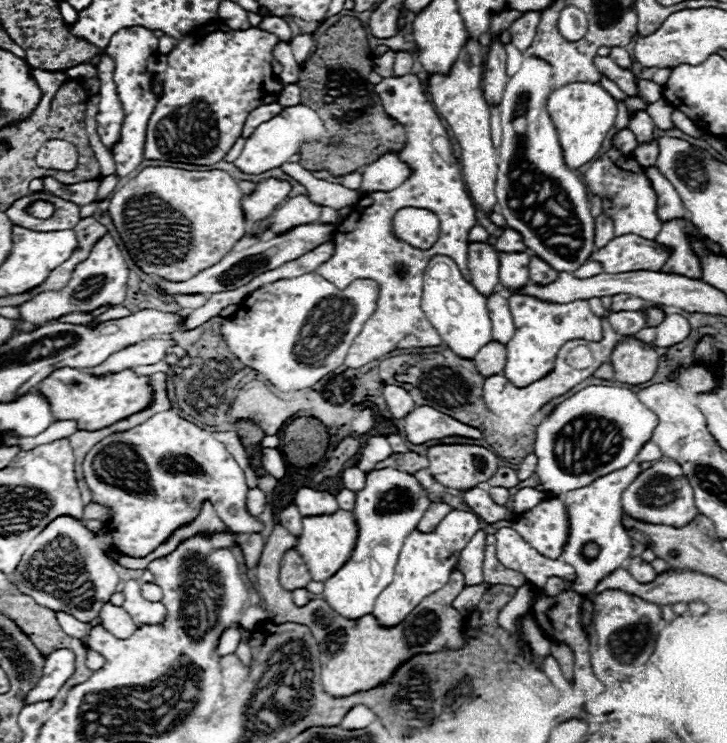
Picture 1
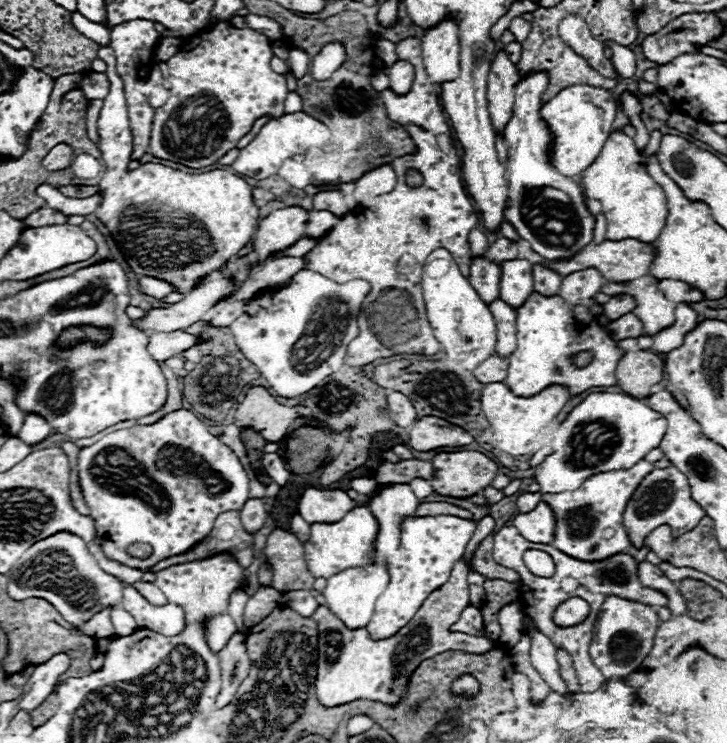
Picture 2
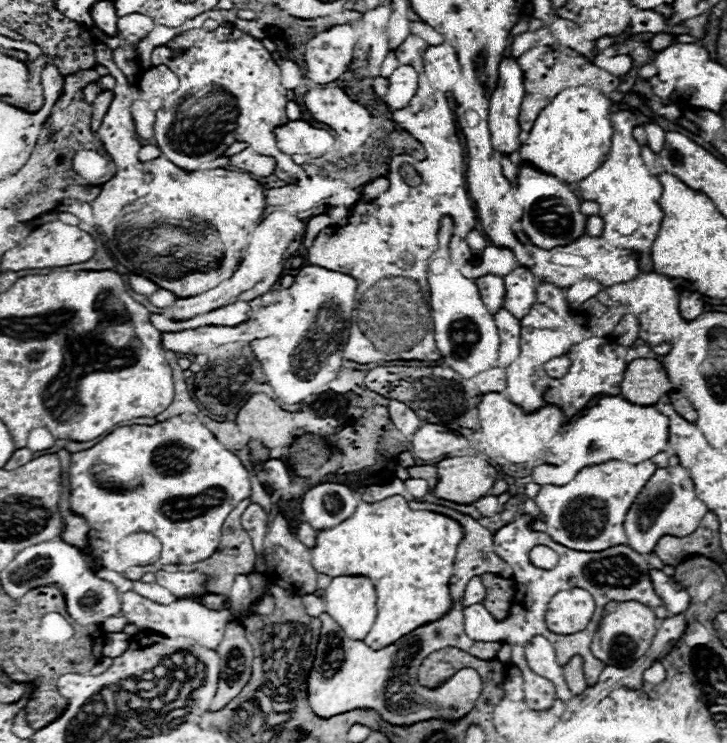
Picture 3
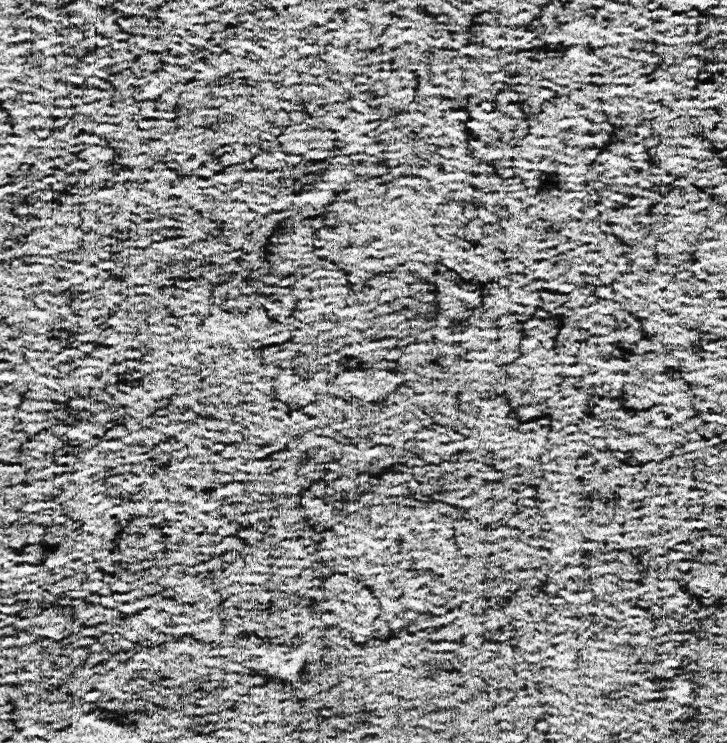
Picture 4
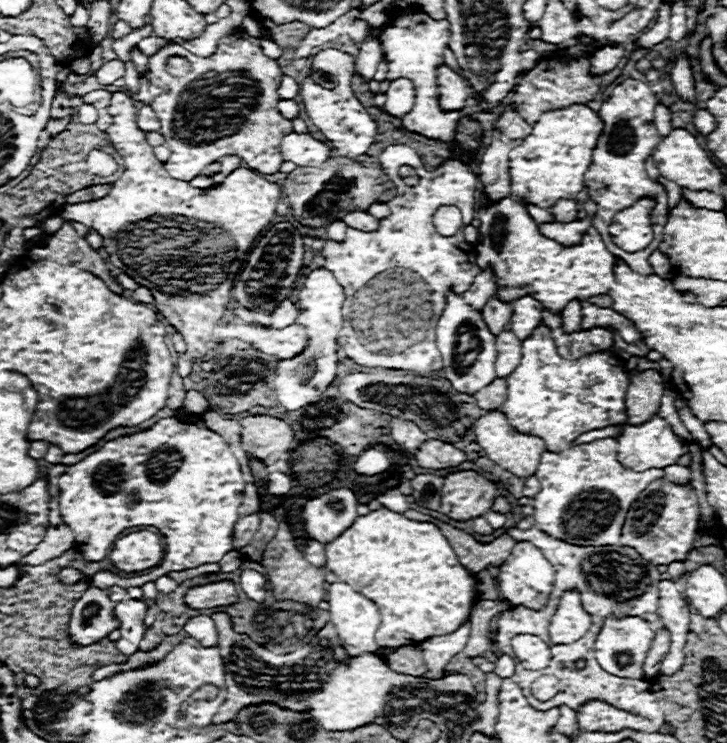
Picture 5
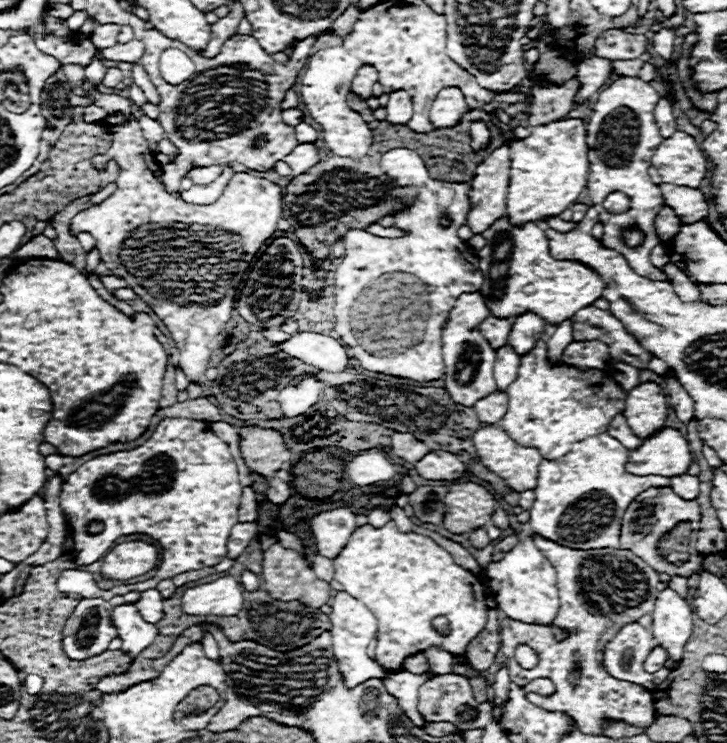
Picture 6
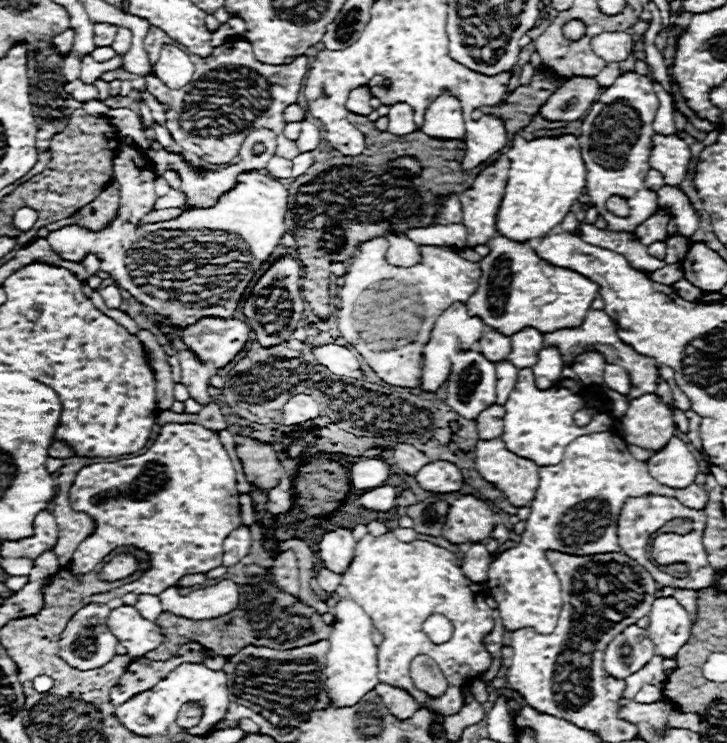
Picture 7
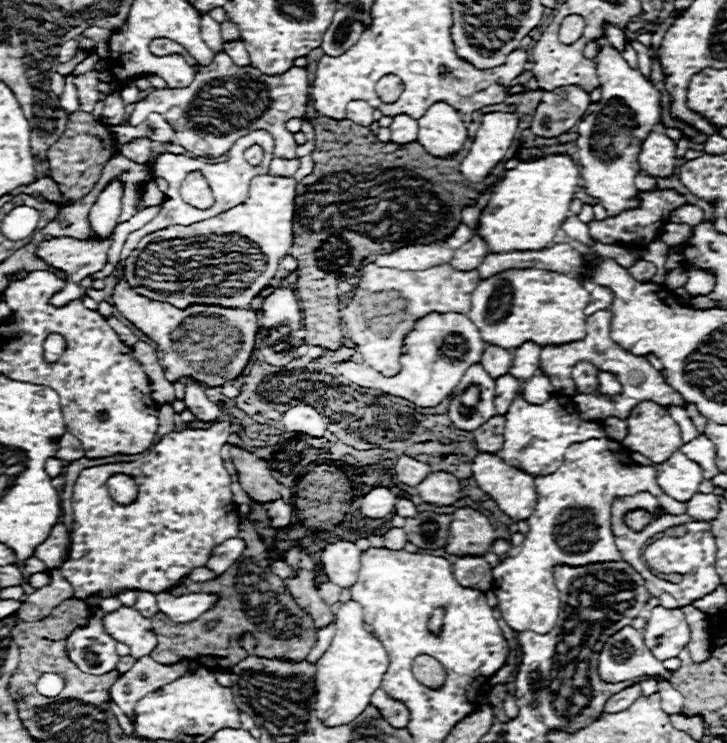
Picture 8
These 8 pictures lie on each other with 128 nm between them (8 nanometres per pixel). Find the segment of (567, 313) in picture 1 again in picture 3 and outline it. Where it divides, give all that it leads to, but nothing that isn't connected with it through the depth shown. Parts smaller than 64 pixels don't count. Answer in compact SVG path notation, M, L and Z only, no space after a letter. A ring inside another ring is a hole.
M534 304L530 312L520 320L520 324L522 324L520 356L506 368L508 386L502 390L502 393L510 398L510 402L514 402L526 412L536 412L546 404L556 404L564 412L564 422L568 422L570 418L586 408L596 394L620 395L620 382L626 370L624 358L628 348L608 338L588 338L572 346L568 340L566 322L554 310L542 304ZM560 354L568 354L572 362L570 370L564 378L550 378L544 370L544 364L550 358L556 358Z

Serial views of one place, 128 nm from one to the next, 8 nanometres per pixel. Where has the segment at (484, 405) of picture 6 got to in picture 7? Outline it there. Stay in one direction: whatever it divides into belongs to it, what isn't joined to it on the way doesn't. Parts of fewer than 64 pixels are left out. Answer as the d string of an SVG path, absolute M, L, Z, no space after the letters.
M492 404L492 408L486 408L486 412L482 412L476 420L476 428L478 428L478 436L480 440L492 440L492 438L500 438L502 430L504 430L504 418L506 410L504 406Z

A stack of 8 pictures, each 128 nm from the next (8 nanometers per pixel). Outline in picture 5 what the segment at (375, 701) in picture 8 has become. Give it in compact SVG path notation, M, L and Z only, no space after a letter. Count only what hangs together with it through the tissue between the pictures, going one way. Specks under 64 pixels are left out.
M466 622L456 634L426 640L422 644L422 652L428 670L422 674L422 678L430 678L430 680L442 678L446 674L446 664L450 662L450 658L462 652L462 648L466 646L468 634L470 634L470 622Z

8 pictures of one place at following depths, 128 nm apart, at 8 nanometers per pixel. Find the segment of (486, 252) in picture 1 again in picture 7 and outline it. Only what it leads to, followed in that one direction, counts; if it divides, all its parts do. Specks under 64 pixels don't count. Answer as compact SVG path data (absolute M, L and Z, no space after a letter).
M486 332L482 336L482 340L478 342L478 350L490 360L490 362L502 362L508 358L512 346L510 346L510 338L508 336L502 336L498 332Z

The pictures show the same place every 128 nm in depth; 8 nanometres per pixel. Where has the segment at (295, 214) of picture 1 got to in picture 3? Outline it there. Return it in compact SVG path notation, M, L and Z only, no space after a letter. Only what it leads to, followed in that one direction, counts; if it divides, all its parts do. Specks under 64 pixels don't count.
M282 210L270 212L252 232L250 242L248 242L248 246L242 254L242 262L240 262L236 274L230 280L222 282L216 290L212 288L212 290L208 290L200 296L194 296L194 298L178 298L172 304L172 318L174 320L188 320L188 318L206 314L210 310L216 310L220 306L232 304L236 300L248 302L248 300L254 300L254 298L266 294L280 280L282 266L286 264L286 260L290 256L294 256L294 252L300 248L302 238L304 238L304 228L306 228L304 222L298 220L296 216L288 214L288 212L282 212Z

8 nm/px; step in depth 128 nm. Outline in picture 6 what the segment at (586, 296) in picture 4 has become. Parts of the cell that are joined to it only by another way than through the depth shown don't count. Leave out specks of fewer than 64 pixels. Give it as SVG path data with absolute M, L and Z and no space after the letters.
M566 320L566 322L558 324L556 332L546 340L550 364L562 362L562 352L570 342L572 342L572 320Z

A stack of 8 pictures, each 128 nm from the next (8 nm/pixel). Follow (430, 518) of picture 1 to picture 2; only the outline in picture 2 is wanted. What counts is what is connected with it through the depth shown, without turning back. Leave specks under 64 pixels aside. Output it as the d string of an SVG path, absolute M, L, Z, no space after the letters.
M424 502L416 508L416 516L436 516L436 514L450 514L450 516L460 516L464 518L466 510L458 508L454 504L446 504L446 502Z

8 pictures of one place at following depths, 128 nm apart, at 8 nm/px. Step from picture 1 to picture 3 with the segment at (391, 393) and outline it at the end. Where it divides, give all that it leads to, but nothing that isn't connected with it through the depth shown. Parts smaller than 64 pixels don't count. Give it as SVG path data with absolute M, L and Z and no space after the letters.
M390 400L390 420L402 432L414 432L420 428L418 416L406 404L402 404L398 400Z

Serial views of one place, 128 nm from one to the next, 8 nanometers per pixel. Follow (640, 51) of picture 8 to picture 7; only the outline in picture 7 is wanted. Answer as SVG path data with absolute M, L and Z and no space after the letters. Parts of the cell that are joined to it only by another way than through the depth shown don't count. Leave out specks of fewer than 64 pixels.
M656 80L652 84L654 84L654 92L660 100L660 110L654 120L654 130L662 132L662 134L676 134L676 126L674 126L674 118L672 118L672 96Z

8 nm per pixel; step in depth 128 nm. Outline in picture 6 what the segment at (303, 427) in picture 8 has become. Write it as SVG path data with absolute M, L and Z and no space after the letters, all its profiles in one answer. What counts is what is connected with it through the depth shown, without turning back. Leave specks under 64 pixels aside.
M300 378L296 384L286 386L278 396L282 412L288 418L304 414L318 400L320 400L320 384L314 378Z

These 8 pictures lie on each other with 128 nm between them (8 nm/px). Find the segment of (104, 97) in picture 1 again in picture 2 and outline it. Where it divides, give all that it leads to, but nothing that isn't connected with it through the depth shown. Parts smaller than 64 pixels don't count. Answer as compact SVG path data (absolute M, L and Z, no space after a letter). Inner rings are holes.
M102 46L98 58L108 64L104 74L110 80L110 92L104 98L98 116L98 146L106 164L100 194L112 198L108 210L100 210L98 218L114 232L114 240L120 246L124 260L136 274L166 280L176 292L188 292L198 280L206 282L212 272L220 270L254 236L260 214L252 198L252 186L228 170L188 174L154 162L128 170L126 156L132 154L132 130L128 122L124 82L116 72L112 48ZM142 208L168 210L174 228L150 228L148 224L142 224ZM136 224L140 226L136 228Z

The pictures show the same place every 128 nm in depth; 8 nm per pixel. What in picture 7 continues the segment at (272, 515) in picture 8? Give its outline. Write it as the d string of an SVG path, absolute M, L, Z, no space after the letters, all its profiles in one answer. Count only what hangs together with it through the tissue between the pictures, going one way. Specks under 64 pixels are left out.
M274 488L268 492L268 502L266 502L266 508L270 514L278 516L278 514L284 514L292 508L292 494L290 492L282 492L280 488Z

